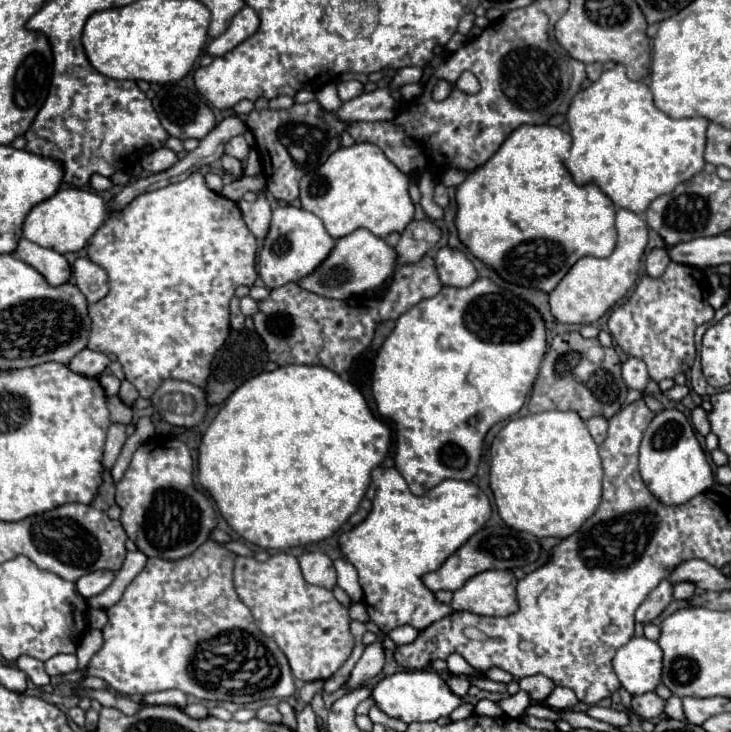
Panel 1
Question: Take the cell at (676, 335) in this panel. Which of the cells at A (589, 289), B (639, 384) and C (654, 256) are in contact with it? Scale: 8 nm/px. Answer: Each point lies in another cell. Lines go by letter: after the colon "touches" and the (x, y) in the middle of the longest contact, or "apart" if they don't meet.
A: touches (621, 301)
B: touches (642, 361)
C: touches (658, 276)

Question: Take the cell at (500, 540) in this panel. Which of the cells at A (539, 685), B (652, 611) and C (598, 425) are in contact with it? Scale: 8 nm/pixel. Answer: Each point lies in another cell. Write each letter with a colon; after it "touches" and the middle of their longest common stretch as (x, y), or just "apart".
A: apart
B: apart
C: apart

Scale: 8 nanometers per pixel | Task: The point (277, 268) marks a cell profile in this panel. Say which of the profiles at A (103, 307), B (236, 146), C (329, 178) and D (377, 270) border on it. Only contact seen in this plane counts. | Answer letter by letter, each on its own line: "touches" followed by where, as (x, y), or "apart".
A: touches (256, 262)
B: apart
C: touches (319, 218)
D: touches (319, 263)

